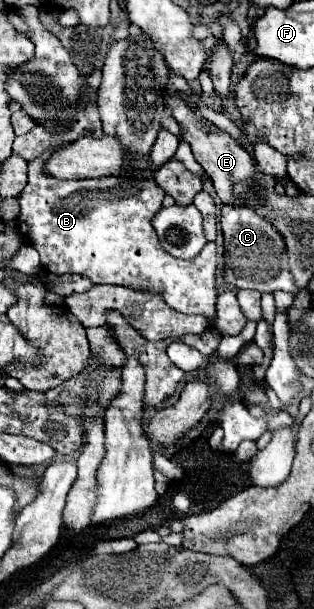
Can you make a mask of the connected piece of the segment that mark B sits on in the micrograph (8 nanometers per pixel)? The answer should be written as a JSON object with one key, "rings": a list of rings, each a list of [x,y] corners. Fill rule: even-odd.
{"rings":[[[55,142],[39,156],[39,159],[35,159],[35,161],[29,163],[29,181],[27,181],[25,189],[19,195],[20,214],[17,220],[17,226],[20,233],[27,235],[29,241],[33,243],[33,247],[39,251],[41,265],[49,273],[57,273],[57,275],[63,275],[63,273],[79,273],[83,277],[89,277],[93,283],[111,283],[111,285],[121,285],[121,287],[129,287],[129,289],[137,289],[137,291],[157,293],[157,295],[161,295],[163,301],[167,301],[167,305],[171,305],[171,309],[175,309],[179,313],[187,313],[187,315],[203,315],[203,317],[207,317],[209,323],[215,323],[215,301],[217,301],[217,293],[215,293],[217,249],[215,249],[215,243],[207,243],[203,247],[203,251],[195,259],[191,259],[191,261],[183,261],[183,259],[171,257],[167,251],[163,251],[163,247],[159,245],[157,235],[155,235],[155,231],[151,227],[151,219],[163,207],[161,201],[165,197],[165,193],[159,189],[159,185],[155,181],[149,181],[149,179],[143,179],[143,177],[139,177],[137,181],[133,177],[125,177],[125,179],[123,177],[99,177],[99,179],[81,179],[81,181],[59,181],[55,177],[43,175],[43,165],[49,160],[51,153],[61,145],[61,143]]]}

